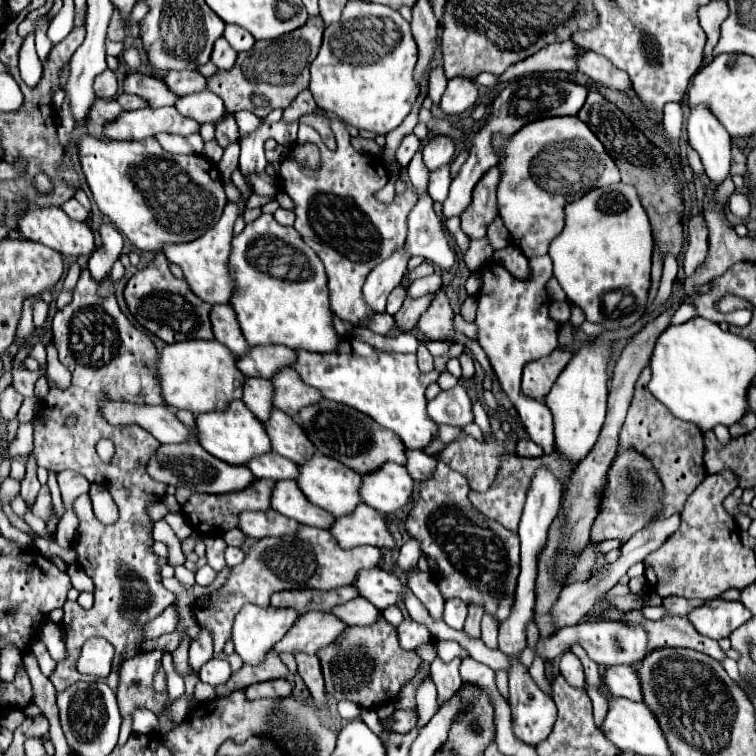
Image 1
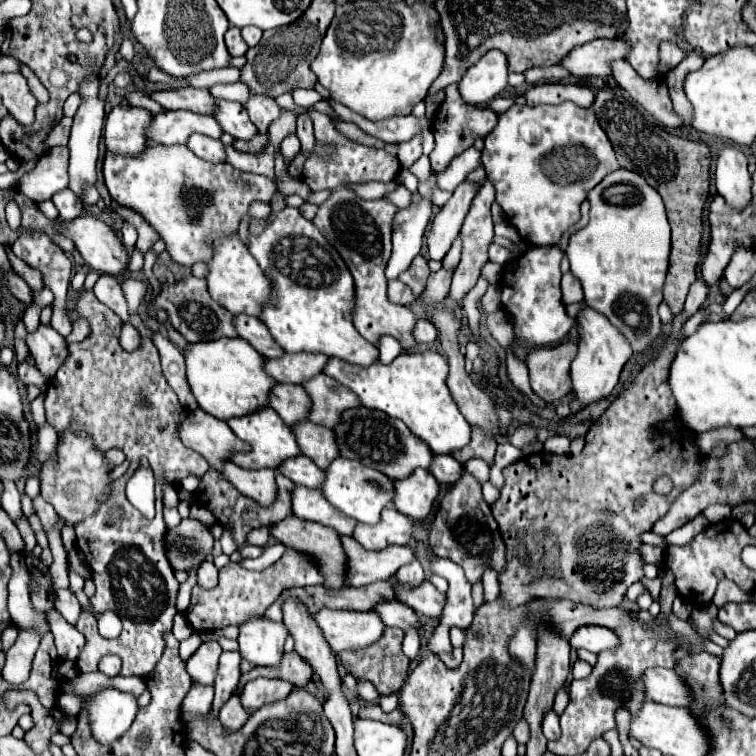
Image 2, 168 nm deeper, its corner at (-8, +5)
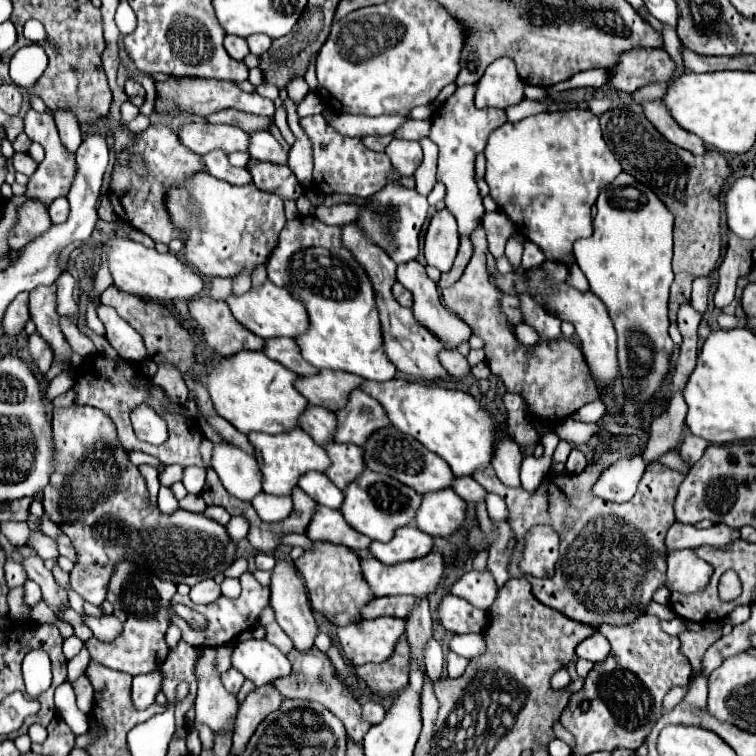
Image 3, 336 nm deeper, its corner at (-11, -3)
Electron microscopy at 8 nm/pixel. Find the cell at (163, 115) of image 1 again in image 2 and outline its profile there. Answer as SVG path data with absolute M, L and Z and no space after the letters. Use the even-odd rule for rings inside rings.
M168 111L166 115L154 115L154 121L148 129L148 137L160 145L186 145L192 133L220 139L224 129L214 117L192 111Z

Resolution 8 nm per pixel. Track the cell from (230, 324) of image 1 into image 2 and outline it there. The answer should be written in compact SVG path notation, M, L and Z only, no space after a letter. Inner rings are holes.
M236 315L234 317L236 323L236 331L242 339L246 339L258 353L262 353L266 359L272 357L280 357L284 355L282 347L278 347L276 341L272 341L272 335L268 331L268 327L256 319L256 317L248 317L248 315Z

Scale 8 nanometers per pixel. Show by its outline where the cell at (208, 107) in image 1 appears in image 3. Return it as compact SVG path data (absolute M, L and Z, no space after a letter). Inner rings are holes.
M269 131L249 133L249 155L253 159L267 159L271 163L287 163L287 153Z

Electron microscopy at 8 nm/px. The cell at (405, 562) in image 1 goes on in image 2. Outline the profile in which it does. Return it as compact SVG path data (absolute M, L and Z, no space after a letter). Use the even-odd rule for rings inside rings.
M414 559L408 567L402 567L396 575L396 579L400 579L402 587L418 587L424 581L424 571L418 559Z

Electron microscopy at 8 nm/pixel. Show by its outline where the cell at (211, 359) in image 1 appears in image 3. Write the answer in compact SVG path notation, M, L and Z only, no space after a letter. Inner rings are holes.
M239 351L213 363L197 383L203 383L209 391L217 415L227 419L241 433L263 431L277 435L297 427L297 419L303 413L303 407L307 407L307 399L303 399L303 395L293 387L295 379L297 375L291 375L291 371L279 367L279 363L267 359L261 351Z

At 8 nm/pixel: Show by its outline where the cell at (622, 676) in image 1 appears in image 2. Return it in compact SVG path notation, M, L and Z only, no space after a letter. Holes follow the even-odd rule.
M654 667L644 673L646 695L662 705L672 707L692 707L692 695L688 695L688 687L684 687L684 679L674 669Z

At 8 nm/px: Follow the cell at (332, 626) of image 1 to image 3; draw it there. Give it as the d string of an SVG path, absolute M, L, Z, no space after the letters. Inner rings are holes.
M379 617L335 627L339 649L353 667L389 659L403 633L403 619L395 617Z

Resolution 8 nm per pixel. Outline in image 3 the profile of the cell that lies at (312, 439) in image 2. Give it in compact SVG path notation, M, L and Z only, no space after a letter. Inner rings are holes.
M327 443L323 447L331 459L331 467L327 469L327 477L343 489L349 479L355 479L355 475L363 473L363 449L359 445L351 443Z

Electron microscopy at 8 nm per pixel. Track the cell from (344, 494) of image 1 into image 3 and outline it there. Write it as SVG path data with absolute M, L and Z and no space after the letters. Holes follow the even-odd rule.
M363 471L359 477L355 477L343 489L343 495L345 499L341 505L341 513L347 519L347 523L355 527L355 531L367 535L369 539L383 543L387 543L393 537L395 529L409 525L415 519L415 511L421 503L421 495L415 493L411 487L373 471Z

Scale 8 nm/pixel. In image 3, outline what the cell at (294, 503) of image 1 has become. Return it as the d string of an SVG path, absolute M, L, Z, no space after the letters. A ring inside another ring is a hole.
M323 505L315 507L305 533L311 541L331 541L337 545L347 545L351 551L365 551L371 543L371 539L359 535L353 527L347 527L347 521L343 519L343 515L339 515L337 509L329 509Z

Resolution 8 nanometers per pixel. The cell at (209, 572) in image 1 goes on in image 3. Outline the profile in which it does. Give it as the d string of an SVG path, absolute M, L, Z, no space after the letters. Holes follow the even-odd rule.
M213 579L199 581L197 585L191 587L191 593L189 593L193 603L203 603L203 605L215 601L219 595L221 595L221 587Z

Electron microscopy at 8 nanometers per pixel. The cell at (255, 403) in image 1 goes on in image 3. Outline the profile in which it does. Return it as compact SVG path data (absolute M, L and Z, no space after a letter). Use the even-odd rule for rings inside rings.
M309 405L303 415L299 417L299 427L311 435L311 439L317 443L317 445L325 445L331 441L331 435L333 435L333 429L335 429L335 415L331 411L327 411L325 407L315 407L315 405Z

